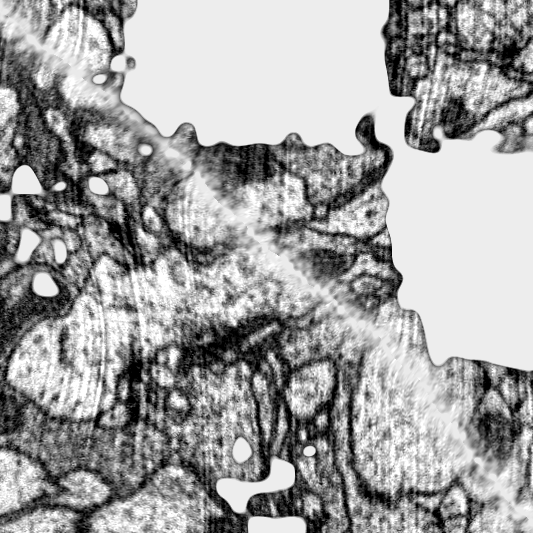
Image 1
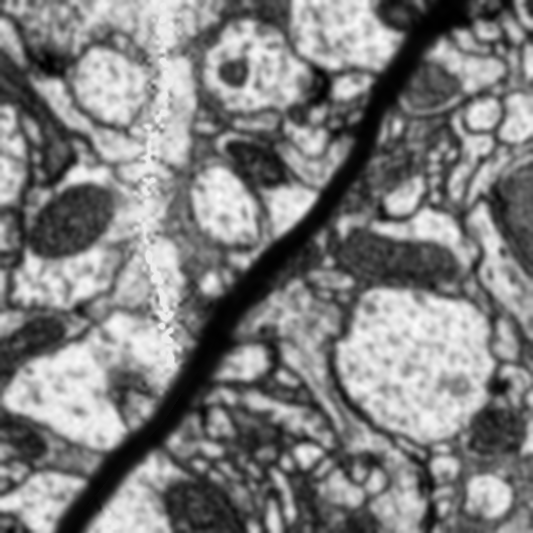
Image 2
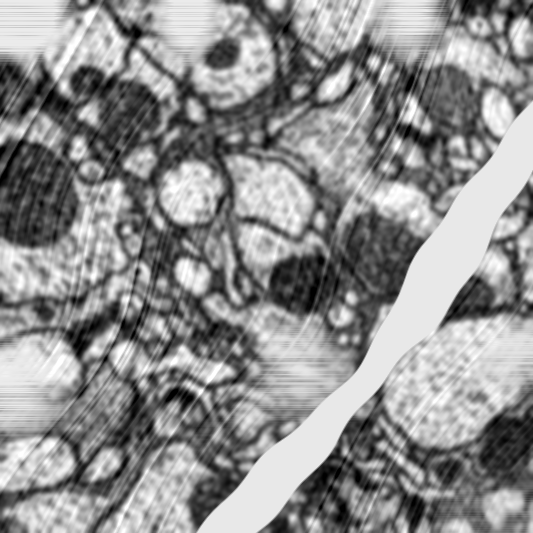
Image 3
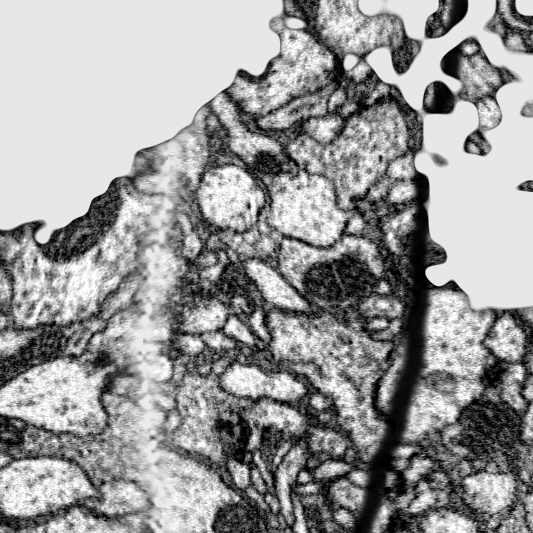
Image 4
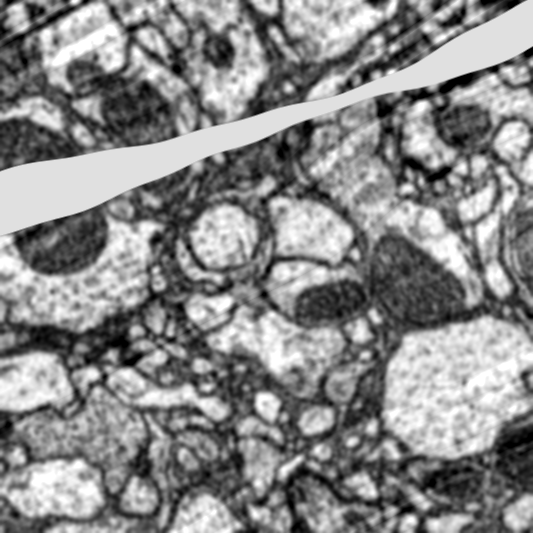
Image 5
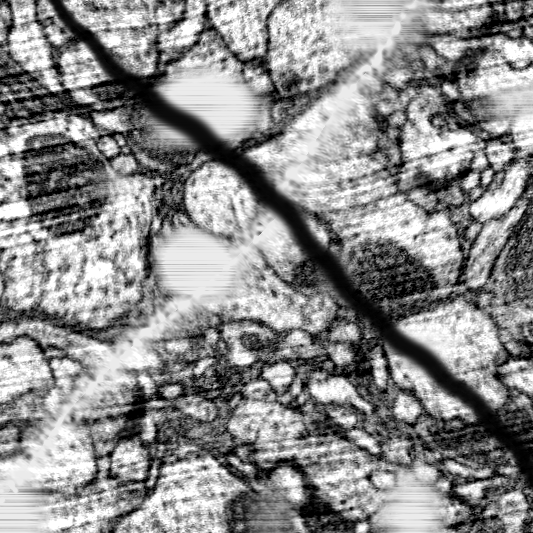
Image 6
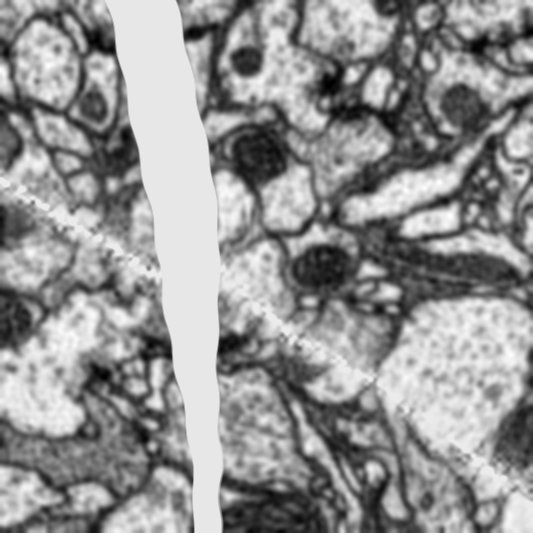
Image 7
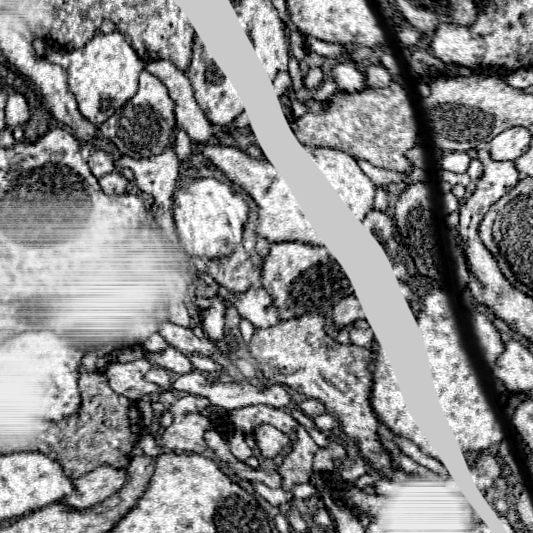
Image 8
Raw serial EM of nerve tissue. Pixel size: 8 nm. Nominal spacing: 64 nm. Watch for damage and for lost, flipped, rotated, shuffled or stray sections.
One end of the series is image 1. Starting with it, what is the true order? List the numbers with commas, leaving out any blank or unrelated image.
1, 7, 2, 4, 8, 3, 5, 6

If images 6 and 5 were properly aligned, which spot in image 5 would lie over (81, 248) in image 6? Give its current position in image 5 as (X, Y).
(78, 283)

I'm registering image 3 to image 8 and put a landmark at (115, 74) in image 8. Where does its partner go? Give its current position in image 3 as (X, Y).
(98, 50)

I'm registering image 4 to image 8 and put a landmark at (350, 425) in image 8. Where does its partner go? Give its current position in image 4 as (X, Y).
(353, 417)

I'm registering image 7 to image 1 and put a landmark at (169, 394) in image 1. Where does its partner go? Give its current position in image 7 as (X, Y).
(143, 403)

